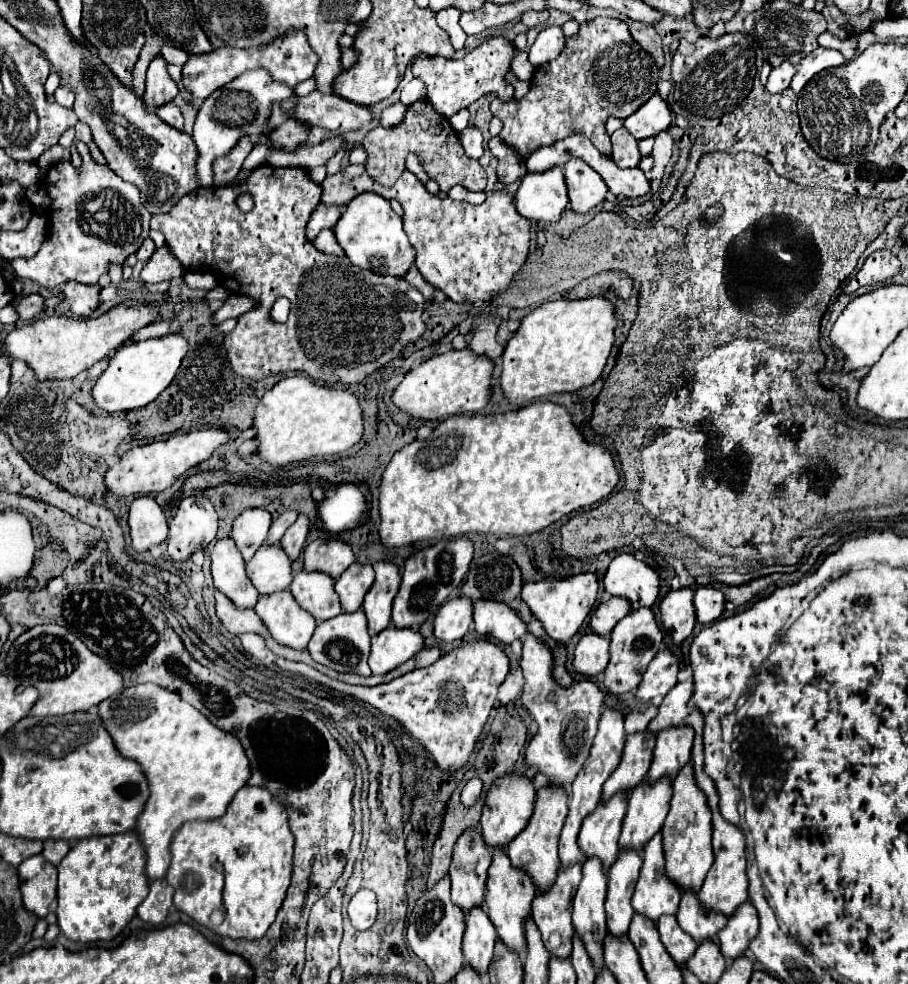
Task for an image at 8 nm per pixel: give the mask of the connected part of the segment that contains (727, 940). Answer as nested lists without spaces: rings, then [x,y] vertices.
[[[751,902],[741,904],[737,914],[729,918],[725,930],[721,930],[721,934],[717,936],[721,954],[727,960],[735,960],[743,956],[749,948],[749,942],[757,936],[757,930],[759,930],[757,910],[753,908]]]

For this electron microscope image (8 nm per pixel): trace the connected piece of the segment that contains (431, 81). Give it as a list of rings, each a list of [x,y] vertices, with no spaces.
[[[489,38],[469,54],[465,54],[461,60],[445,60],[445,58],[417,58],[411,66],[413,76],[423,80],[427,86],[427,98],[433,106],[433,110],[439,110],[443,116],[453,116],[457,110],[467,108],[477,98],[485,94],[493,94],[501,100],[513,98],[513,86],[505,84],[505,72],[509,70],[509,62],[515,56],[515,48],[507,38]]]

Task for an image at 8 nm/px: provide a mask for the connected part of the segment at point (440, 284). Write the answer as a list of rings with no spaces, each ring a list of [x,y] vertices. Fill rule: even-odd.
[[[353,164],[333,176],[327,176],[321,188],[321,202],[325,204],[343,206],[363,192],[377,192],[387,200],[397,200],[404,211],[403,230],[417,252],[415,266],[419,268],[425,282],[441,290],[453,302],[491,302],[503,294],[505,288],[509,288],[515,272],[527,260],[531,222],[517,212],[515,202],[507,190],[495,190],[481,206],[475,206],[450,197],[442,200],[431,195],[409,170],[401,174],[393,188],[383,188],[367,176],[365,166]]]

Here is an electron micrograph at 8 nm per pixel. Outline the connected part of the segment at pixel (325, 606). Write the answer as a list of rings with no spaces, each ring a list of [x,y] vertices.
[[[299,572],[291,582],[291,594],[295,602],[309,612],[317,624],[341,614],[339,596],[333,588],[333,578],[321,572]]]

